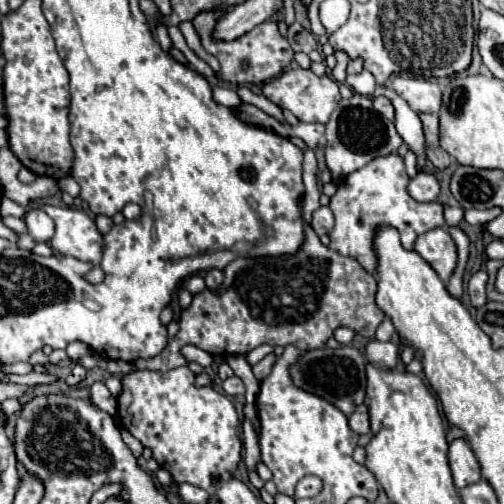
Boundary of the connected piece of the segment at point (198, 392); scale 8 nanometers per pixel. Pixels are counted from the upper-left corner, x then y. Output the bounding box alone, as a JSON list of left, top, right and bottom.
[118,368,242,490]

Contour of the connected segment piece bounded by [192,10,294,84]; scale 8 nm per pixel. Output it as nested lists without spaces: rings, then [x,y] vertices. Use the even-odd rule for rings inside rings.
[[[200,12],[200,16],[196,16],[196,20],[192,20],[196,34],[202,40],[202,46],[206,52],[214,54],[222,66],[222,80],[230,82],[230,84],[264,84],[272,78],[276,78],[292,60],[294,50],[290,48],[288,40],[282,38],[278,34],[278,26],[272,24],[272,20],[266,20],[262,24],[258,24],[252,32],[246,32],[244,36],[240,36],[240,40],[212,40],[212,28],[220,22],[220,18],[224,16],[224,12]],[[242,62],[248,62],[248,70],[242,70]]]

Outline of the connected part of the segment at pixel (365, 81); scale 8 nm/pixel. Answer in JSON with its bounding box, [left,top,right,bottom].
[346,70,376,96]

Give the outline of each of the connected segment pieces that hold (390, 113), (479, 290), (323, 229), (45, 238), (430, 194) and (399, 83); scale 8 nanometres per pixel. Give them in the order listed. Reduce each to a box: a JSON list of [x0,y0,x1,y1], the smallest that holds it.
[[374,96,394,120],[468,270,488,308],[312,206,334,236],[24,210,54,242],[408,172,440,202],[394,78,442,114]]

